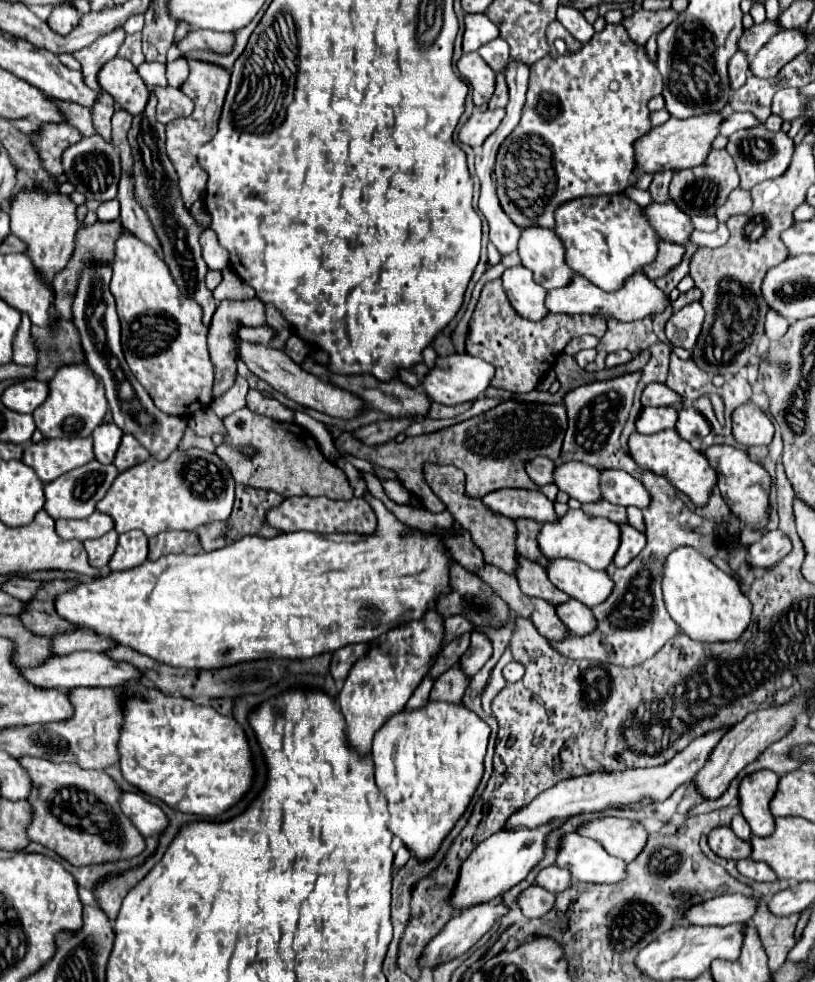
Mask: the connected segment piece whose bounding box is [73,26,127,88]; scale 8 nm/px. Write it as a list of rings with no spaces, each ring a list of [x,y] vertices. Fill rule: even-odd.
[[[117,26],[115,30],[99,36],[91,46],[73,52],[73,56],[81,64],[83,80],[85,80],[85,84],[89,84],[89,88],[101,88],[101,86],[97,86],[97,72],[101,70],[101,66],[105,62],[109,62],[117,56],[117,50],[123,44],[125,36],[127,34],[125,34],[123,26]]]

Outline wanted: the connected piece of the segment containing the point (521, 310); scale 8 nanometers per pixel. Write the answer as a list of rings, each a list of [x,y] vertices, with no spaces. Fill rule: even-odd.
[[[523,266],[511,268],[503,274],[501,280],[503,280],[505,292],[509,294],[509,302],[519,316],[535,322],[549,314],[545,306],[547,290],[533,280],[533,274],[529,270],[525,270]]]

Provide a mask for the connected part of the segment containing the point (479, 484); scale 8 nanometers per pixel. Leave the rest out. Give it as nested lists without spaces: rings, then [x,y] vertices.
[[[503,400],[493,410],[479,414],[461,424],[449,426],[445,430],[423,434],[415,438],[405,438],[403,442],[381,444],[381,448],[365,448],[365,444],[357,444],[349,432],[343,432],[343,444],[335,444],[341,454],[349,454],[355,458],[369,460],[373,466],[393,470],[403,486],[413,492],[413,496],[429,510],[443,512],[445,504],[431,492],[423,478],[425,462],[433,464],[453,464],[459,466],[467,476],[465,494],[471,498],[483,498],[489,492],[501,488],[525,488],[525,490],[541,490],[525,472],[525,464],[535,456],[547,456],[551,460],[559,458],[561,440],[565,434],[567,414],[561,404],[537,404],[537,402],[517,402]]]

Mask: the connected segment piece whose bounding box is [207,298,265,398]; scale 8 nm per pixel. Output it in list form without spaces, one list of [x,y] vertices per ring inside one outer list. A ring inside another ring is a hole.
[[[257,298],[253,300],[223,300],[219,302],[215,314],[213,314],[213,320],[211,320],[211,326],[209,326],[209,354],[211,354],[211,360],[217,368],[217,380],[215,380],[215,398],[221,396],[223,392],[227,392],[229,386],[235,384],[235,378],[237,378],[237,332],[239,332],[239,326],[263,326],[265,324],[265,304]]]

